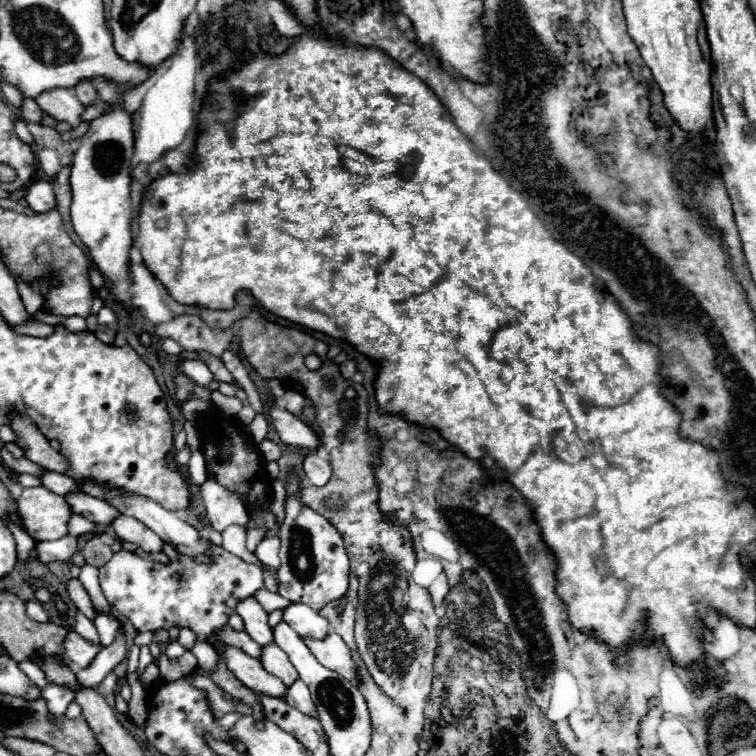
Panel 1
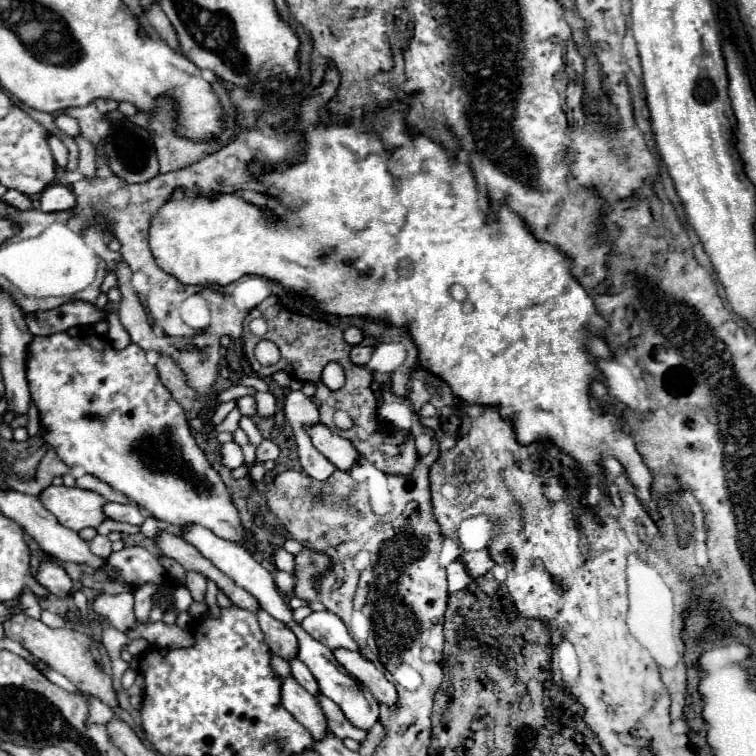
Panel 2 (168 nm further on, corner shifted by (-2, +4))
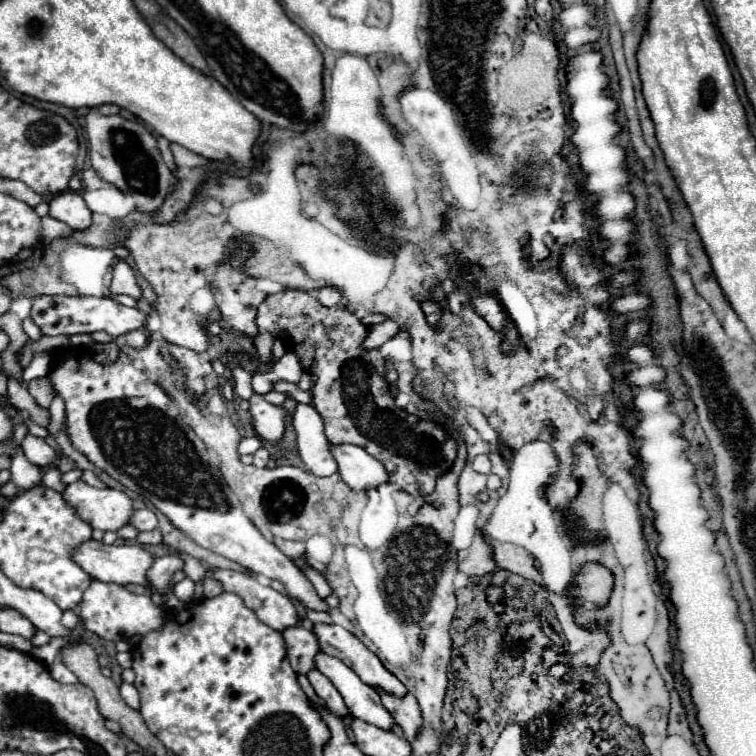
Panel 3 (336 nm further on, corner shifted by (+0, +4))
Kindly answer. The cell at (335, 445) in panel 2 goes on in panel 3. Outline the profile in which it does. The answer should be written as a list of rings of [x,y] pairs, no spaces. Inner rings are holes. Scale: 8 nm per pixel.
[[[334,445],[332,453],[338,461],[338,473],[354,491],[368,491],[388,483],[386,467],[376,457],[370,457],[362,447]]]

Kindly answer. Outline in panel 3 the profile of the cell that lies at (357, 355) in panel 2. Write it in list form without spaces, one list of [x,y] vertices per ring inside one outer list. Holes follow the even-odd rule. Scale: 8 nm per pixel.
[[[386,319],[386,321],[378,323],[378,325],[372,325],[372,327],[370,327],[370,333],[368,333],[368,337],[366,337],[366,341],[362,343],[362,347],[364,347],[364,349],[378,349],[378,347],[382,347],[388,339],[392,339],[398,331],[400,331],[400,325],[398,325],[396,321],[392,321],[392,319]]]

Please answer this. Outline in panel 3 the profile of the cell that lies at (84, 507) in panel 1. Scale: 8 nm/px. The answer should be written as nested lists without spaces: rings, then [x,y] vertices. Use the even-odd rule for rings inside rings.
[[[138,509],[130,521],[138,531],[154,531],[158,527],[158,519],[150,509]]]

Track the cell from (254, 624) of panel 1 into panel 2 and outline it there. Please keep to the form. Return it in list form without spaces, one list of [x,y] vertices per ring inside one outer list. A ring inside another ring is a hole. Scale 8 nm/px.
[[[258,609],[256,617],[258,617],[260,629],[264,633],[264,641],[270,647],[270,651],[274,655],[286,659],[286,661],[292,659],[292,657],[296,657],[298,645],[296,645],[294,633],[282,621],[276,621],[272,615],[264,613],[264,609]]]

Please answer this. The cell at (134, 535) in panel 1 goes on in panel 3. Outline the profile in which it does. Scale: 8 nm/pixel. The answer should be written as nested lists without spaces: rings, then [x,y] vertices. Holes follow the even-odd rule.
[[[212,569],[212,571],[214,571],[214,577],[222,581],[224,591],[240,595],[244,603],[256,613],[256,617],[266,625],[270,625],[272,629],[284,631],[300,623],[300,617],[288,595],[282,595],[272,587],[260,585],[248,573],[224,571],[224,569]]]

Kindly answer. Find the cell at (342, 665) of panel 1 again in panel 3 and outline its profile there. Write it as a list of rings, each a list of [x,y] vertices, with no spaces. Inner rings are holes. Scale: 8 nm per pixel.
[[[378,689],[378,693],[382,697],[382,705],[392,713],[392,717],[400,725],[404,737],[408,741],[412,741],[422,731],[422,711],[420,711],[420,705],[418,705],[416,697],[406,695],[406,697],[398,699],[398,697],[388,695],[380,689]]]

